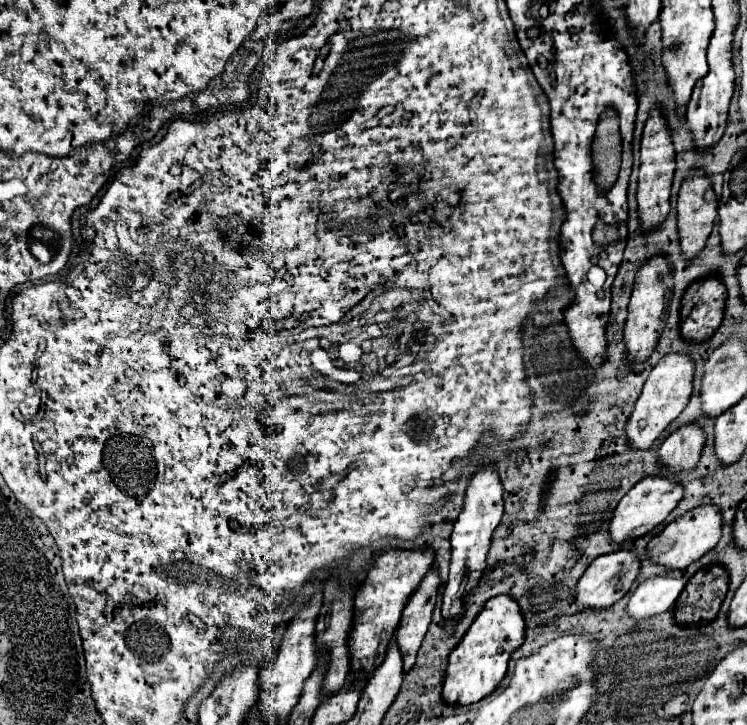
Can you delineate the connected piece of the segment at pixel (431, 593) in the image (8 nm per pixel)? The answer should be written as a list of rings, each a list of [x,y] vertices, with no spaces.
[[[430,570],[426,574],[426,578],[418,584],[418,588],[414,590],[412,598],[408,600],[398,630],[396,630],[396,644],[398,650],[402,654],[402,664],[404,664],[404,672],[410,672],[410,668],[416,662],[416,654],[418,648],[424,640],[424,634],[428,630],[428,624],[432,620],[432,610],[436,604],[436,596],[438,596],[438,586],[440,586],[440,578],[436,570]]]

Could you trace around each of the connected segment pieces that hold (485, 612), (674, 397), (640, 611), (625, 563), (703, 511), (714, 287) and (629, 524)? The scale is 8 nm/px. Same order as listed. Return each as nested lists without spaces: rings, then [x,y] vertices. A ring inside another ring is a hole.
[[[496,596],[486,602],[464,640],[454,648],[448,658],[448,670],[444,680],[442,696],[448,704],[474,704],[494,692],[494,688],[502,682],[510,654],[522,644],[526,632],[526,622],[522,620],[522,612],[518,602],[512,596]]]
[[[670,352],[666,354],[648,374],[648,380],[642,388],[642,394],[634,406],[634,412],[626,424],[628,440],[634,448],[648,450],[654,440],[666,430],[666,426],[678,418],[678,414],[686,408],[690,396],[692,396],[692,380],[694,380],[694,360],[690,354],[684,352]]]
[[[650,576],[640,582],[628,602],[628,614],[634,620],[644,620],[666,612],[674,606],[676,598],[684,590],[684,582],[672,576]]]
[[[616,550],[594,558],[594,562],[586,568],[584,576],[576,586],[576,604],[590,606],[590,608],[608,608],[618,602],[632,586],[640,570],[640,558],[628,550]],[[626,568],[626,572],[624,572]]]
[[[706,504],[666,524],[664,530],[650,540],[648,558],[666,568],[686,568],[688,564],[700,560],[708,550],[712,550],[718,544],[720,536],[722,536],[722,514],[718,512],[716,504]]]
[[[714,272],[694,280],[682,296],[682,336],[694,342],[708,340],[722,322],[726,296],[726,286]]]
[[[646,476],[642,478],[618,504],[618,508],[614,510],[614,516],[610,520],[610,538],[614,542],[624,542],[630,536],[638,538],[646,532],[650,532],[652,528],[656,528],[658,524],[662,524],[666,520],[666,516],[678,506],[678,500],[682,500],[684,496],[684,488],[680,486],[680,482],[676,480],[668,480],[662,476]]]

